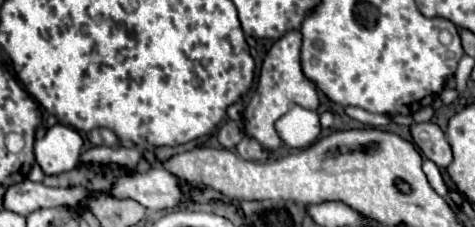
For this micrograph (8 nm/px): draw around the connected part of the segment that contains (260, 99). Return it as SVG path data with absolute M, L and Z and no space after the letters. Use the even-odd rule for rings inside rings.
M292 30L288 34L284 34L278 42L274 42L274 46L270 48L270 52L266 54L262 68L260 68L260 78L258 78L258 86L243 112L244 130L248 136L256 138L266 150L278 150L280 146L284 146L282 138L276 132L276 120L280 116L284 116L292 104L298 106L306 106L316 110L318 108L318 92L316 92L316 84L312 80L308 80L302 72L302 64L300 64L300 44L302 44L302 34L298 30Z

